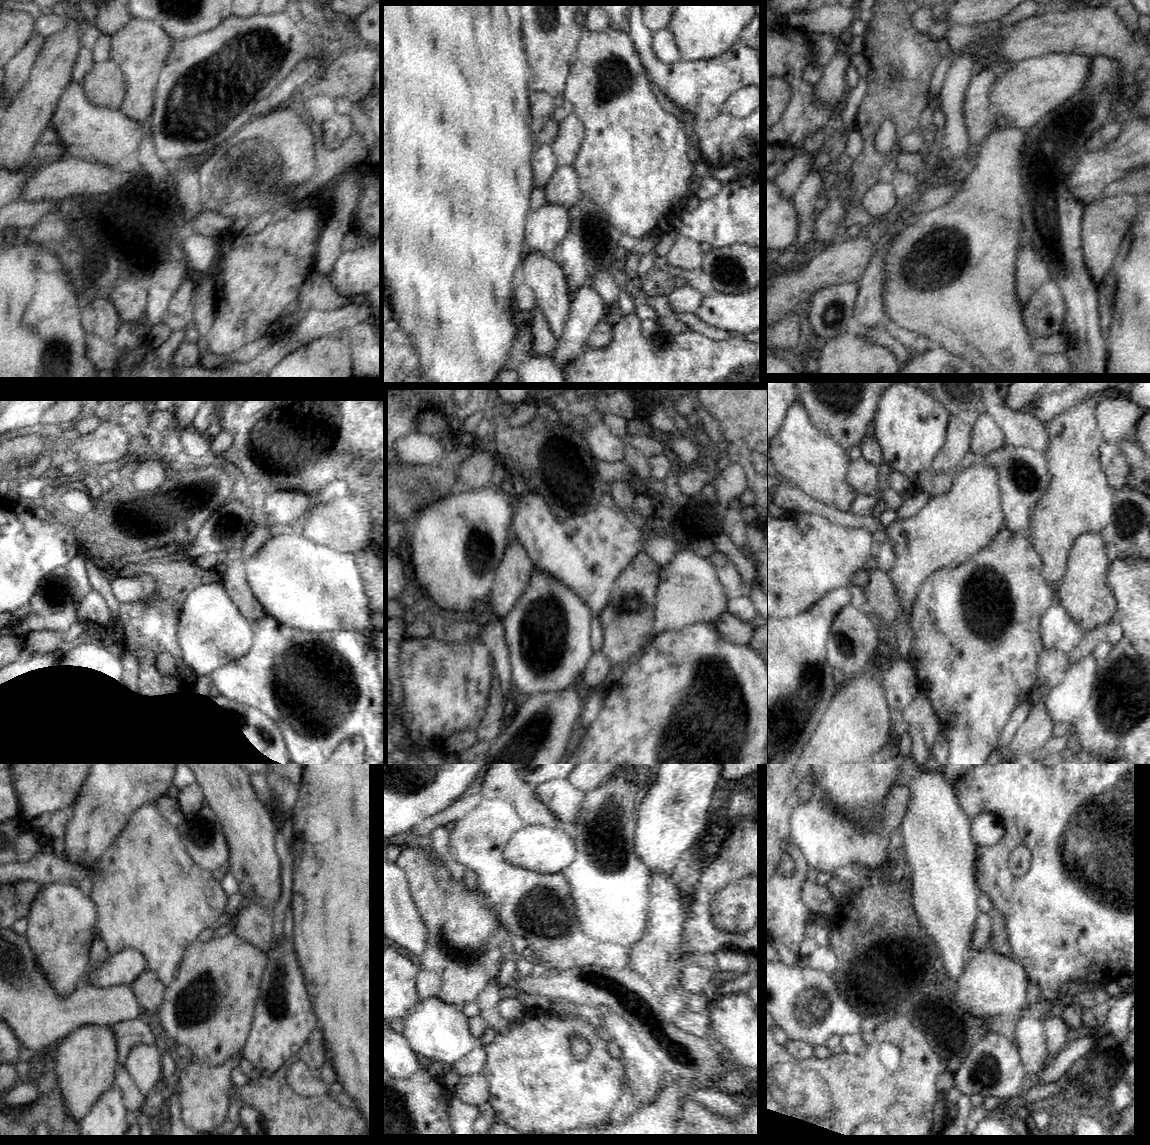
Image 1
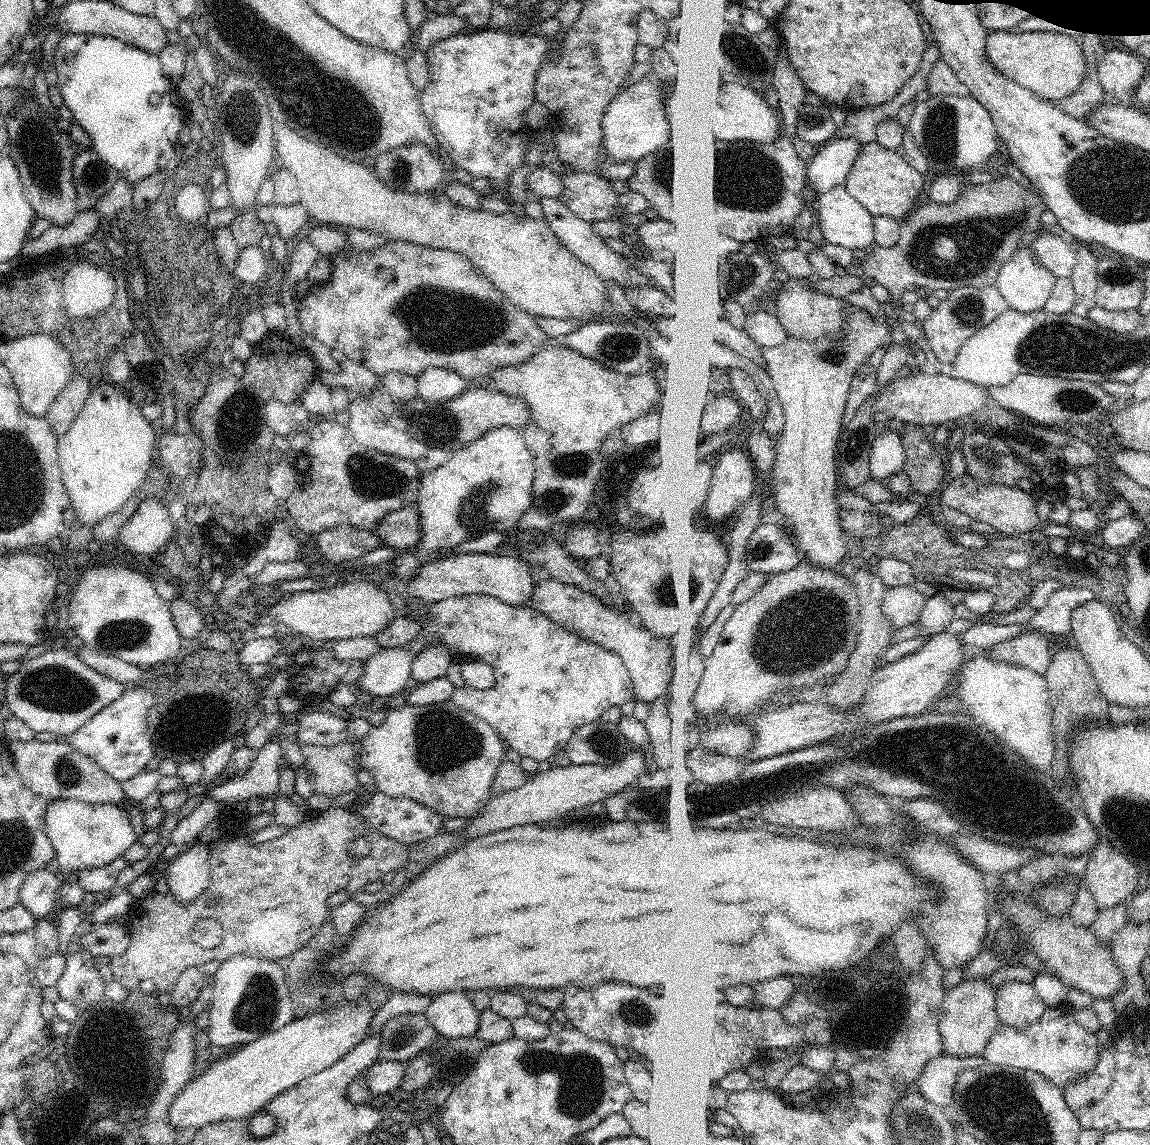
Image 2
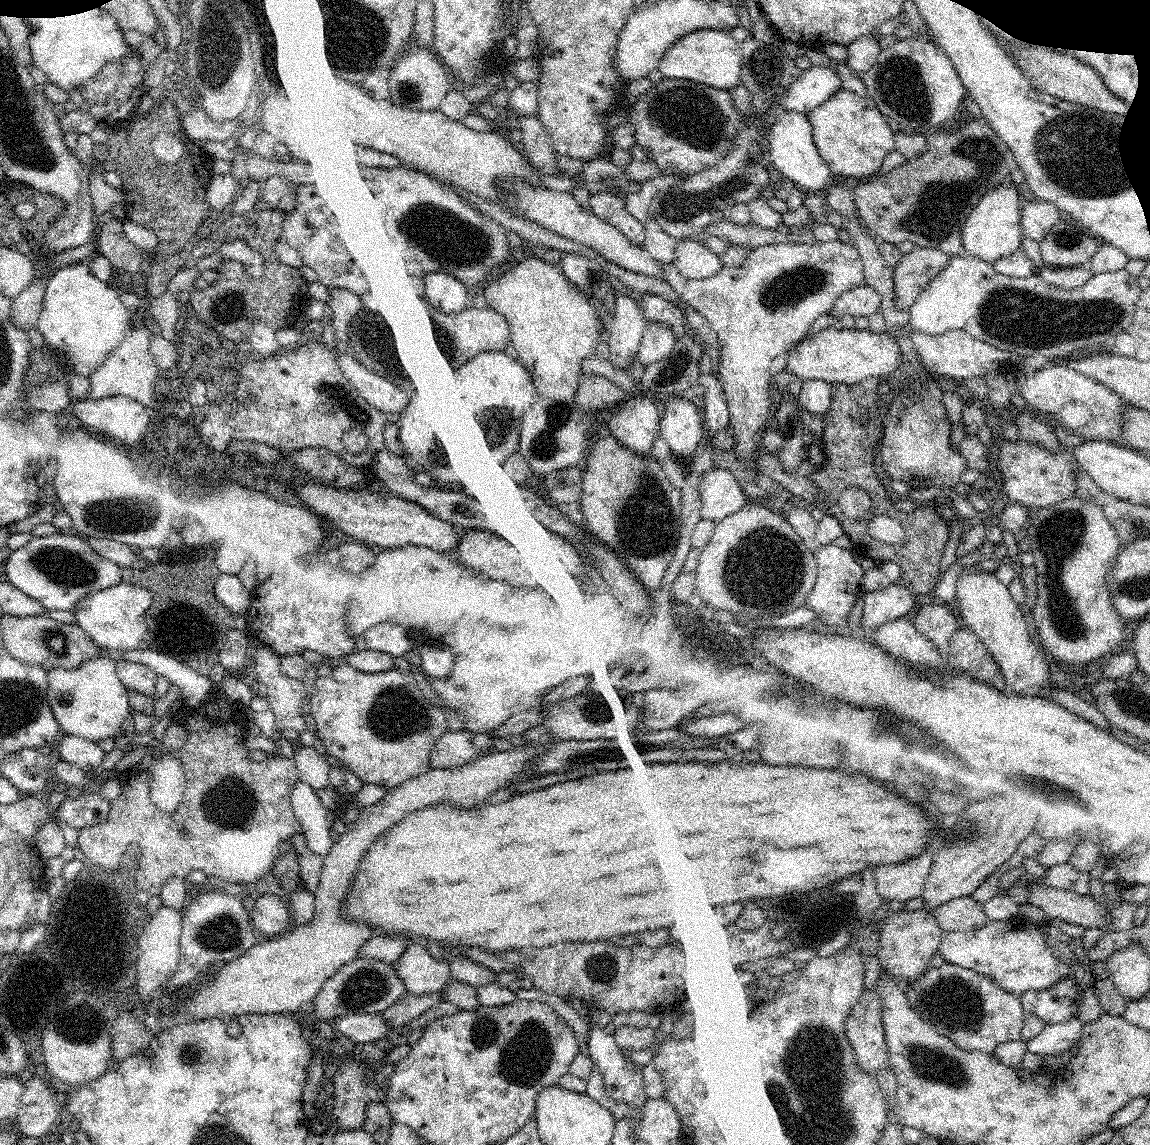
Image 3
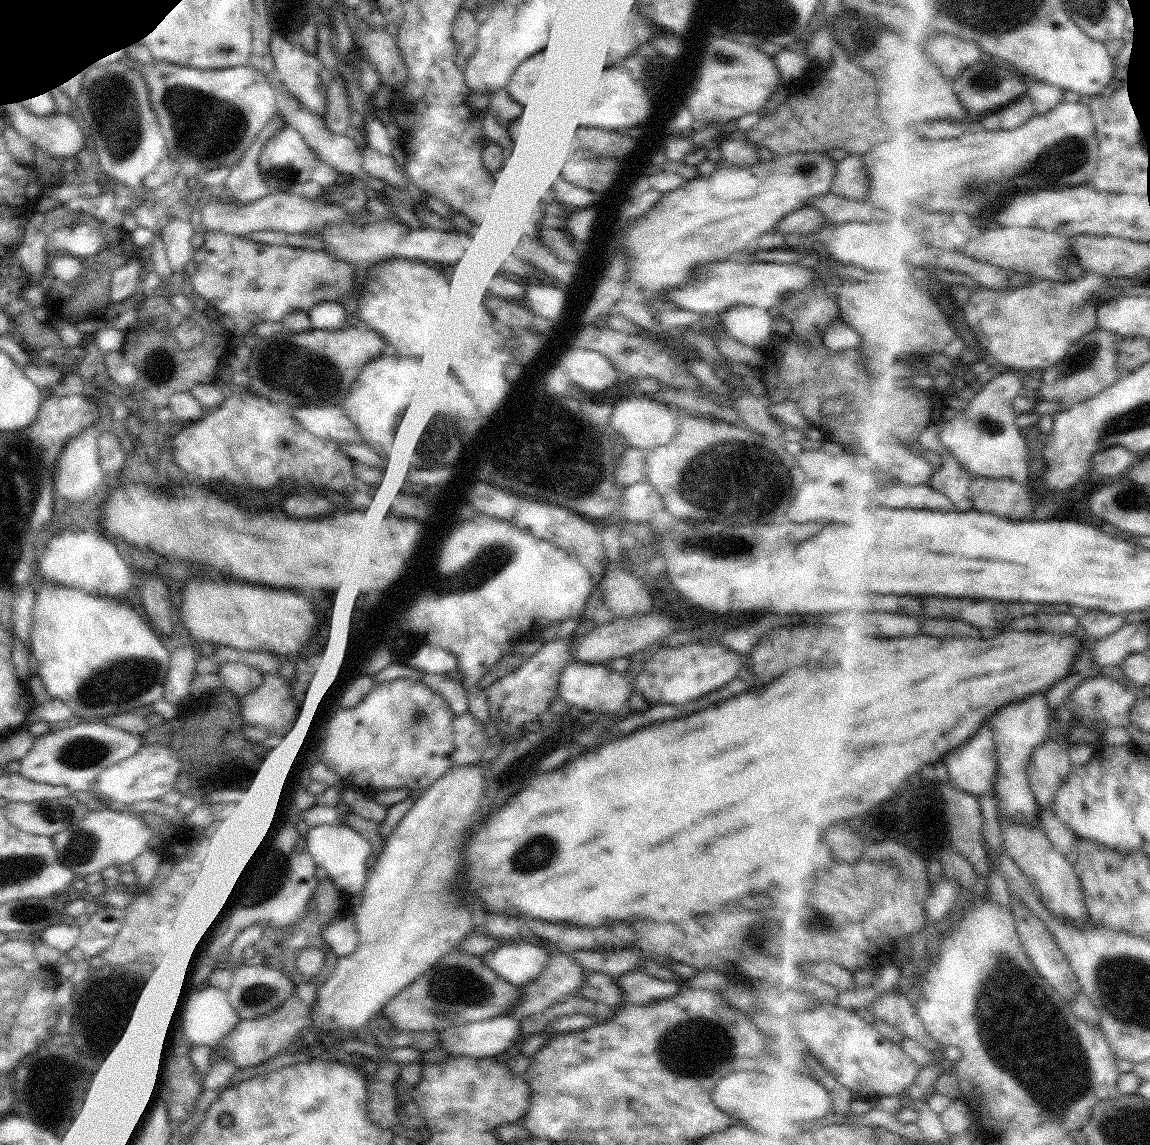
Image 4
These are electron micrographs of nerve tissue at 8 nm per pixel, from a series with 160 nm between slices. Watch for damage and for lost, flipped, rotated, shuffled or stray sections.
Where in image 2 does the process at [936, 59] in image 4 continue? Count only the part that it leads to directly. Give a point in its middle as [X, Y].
[1084, 278]

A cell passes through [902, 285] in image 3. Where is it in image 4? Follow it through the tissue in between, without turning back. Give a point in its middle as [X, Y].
[849, 172]

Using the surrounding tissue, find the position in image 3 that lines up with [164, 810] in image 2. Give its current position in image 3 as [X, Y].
[154, 704]

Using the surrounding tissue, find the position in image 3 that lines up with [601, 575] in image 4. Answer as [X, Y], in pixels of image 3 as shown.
[634, 624]

